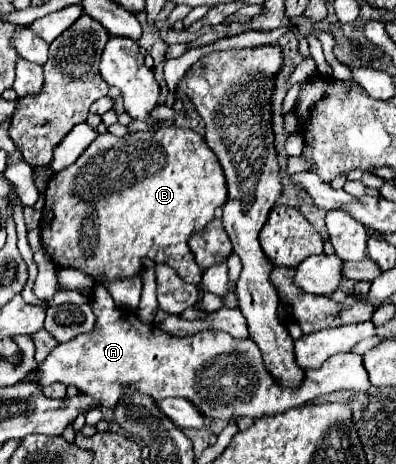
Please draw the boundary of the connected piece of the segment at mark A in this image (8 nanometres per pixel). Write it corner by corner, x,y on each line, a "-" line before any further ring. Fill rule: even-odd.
94,286
94,302
92,302
92,312
96,316
94,330
84,332
82,336
76,336
74,340
68,340
64,344
58,344
44,360
44,364
38,364
34,372
28,372
22,382
36,382
40,388
46,388
54,382
62,382
66,386
76,386
80,392
96,398
102,402
104,408
114,408
124,394
128,392
142,392
152,396
154,400
164,400
164,398
186,398
190,400
200,412
214,420
230,420
236,416
250,416
250,418
260,418
260,416
272,416
286,412
288,408
302,406
318,396
336,392
336,390
356,390
356,392
366,392
370,388
368,374
362,366
362,356
358,354
338,354
326,360
322,368
316,370
304,370
304,382
298,388
282,388
270,372
266,372
266,366
262,364
262,356
258,352
258,346
250,338
234,338
228,332
222,330
204,330
196,332
194,336
172,336
160,330
154,324
144,324
138,320
134,312
122,312
112,296
106,292
104,286

